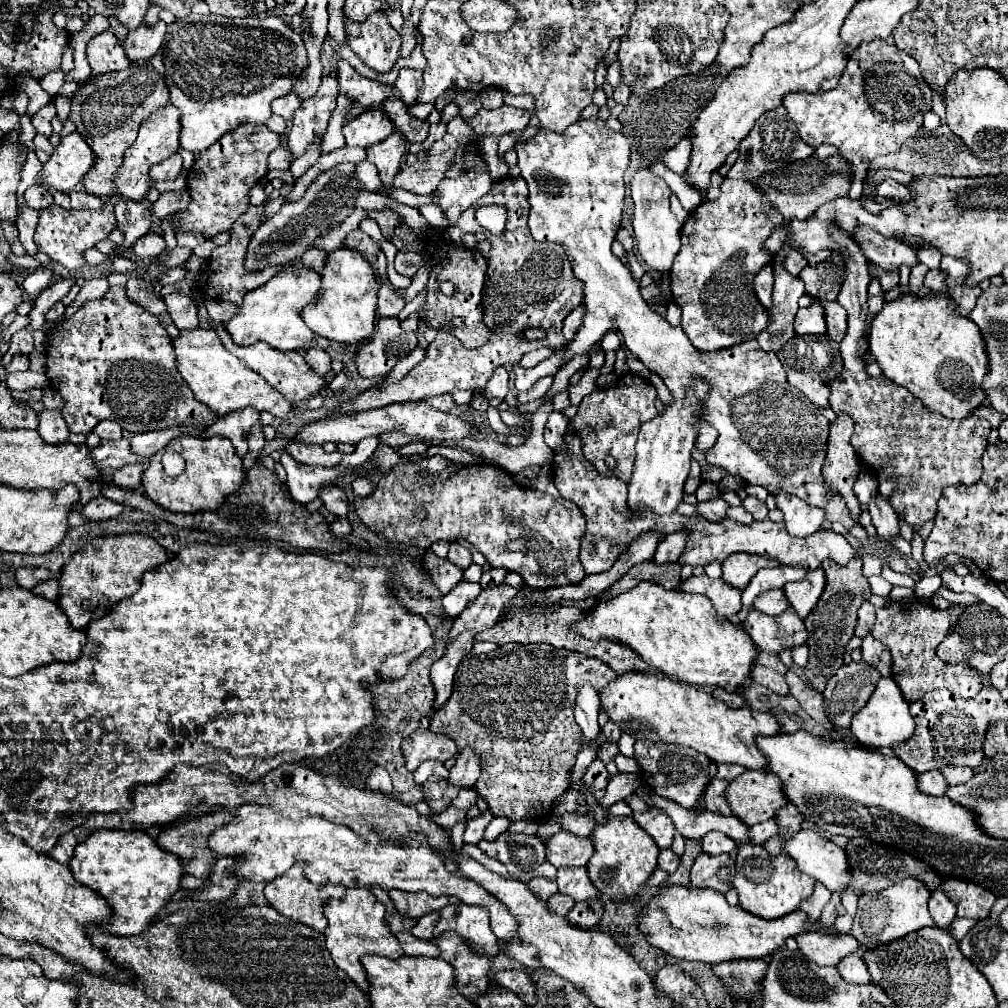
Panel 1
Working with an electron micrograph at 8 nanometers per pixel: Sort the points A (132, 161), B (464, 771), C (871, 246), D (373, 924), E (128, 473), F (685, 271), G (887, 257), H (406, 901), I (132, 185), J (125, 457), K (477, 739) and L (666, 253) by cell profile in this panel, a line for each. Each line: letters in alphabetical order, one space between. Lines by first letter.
A I
B
C G
D
E
F
H
J
K
L

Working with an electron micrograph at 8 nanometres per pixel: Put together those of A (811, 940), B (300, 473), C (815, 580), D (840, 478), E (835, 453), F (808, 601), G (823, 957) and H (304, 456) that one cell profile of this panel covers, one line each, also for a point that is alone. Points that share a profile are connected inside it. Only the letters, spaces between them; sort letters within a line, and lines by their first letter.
A G
B
C F
D E
H

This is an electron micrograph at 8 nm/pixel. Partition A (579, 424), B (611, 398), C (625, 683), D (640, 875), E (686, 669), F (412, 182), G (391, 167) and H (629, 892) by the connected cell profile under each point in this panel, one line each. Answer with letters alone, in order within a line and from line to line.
A B
C
D H
E
F
G

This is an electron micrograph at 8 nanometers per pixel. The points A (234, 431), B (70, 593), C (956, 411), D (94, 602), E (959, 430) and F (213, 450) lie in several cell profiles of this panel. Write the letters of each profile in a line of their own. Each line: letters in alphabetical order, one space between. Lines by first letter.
A
B D
C
E
F

